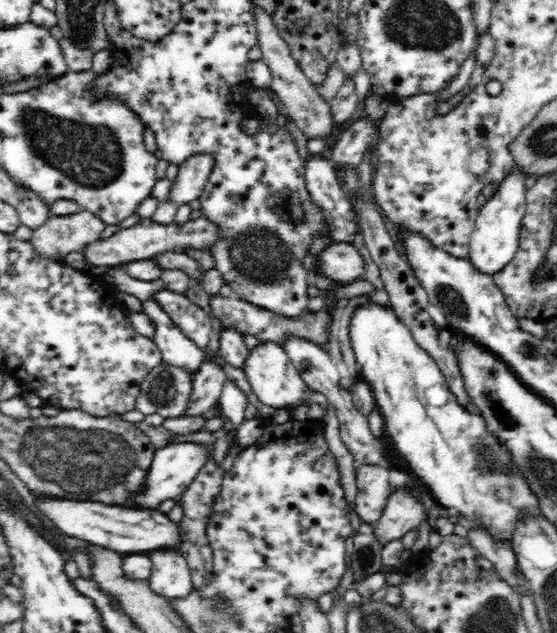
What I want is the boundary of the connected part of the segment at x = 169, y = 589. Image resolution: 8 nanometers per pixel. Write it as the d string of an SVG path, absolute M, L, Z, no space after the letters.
M176 549L148 552L152 572L147 580L155 593L167 599L184 599L196 591L190 567Z

